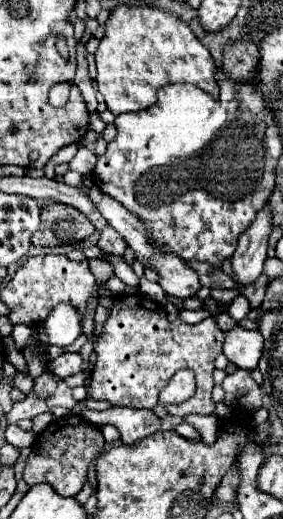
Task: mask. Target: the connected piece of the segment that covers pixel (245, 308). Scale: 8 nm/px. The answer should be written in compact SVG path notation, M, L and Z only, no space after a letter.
M237 295L229 305L227 305L227 309L225 309L235 321L241 321L243 317L247 317L247 313L249 313L249 301L243 297L243 295Z

